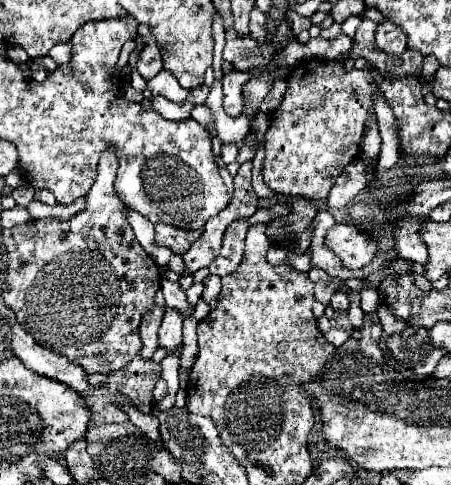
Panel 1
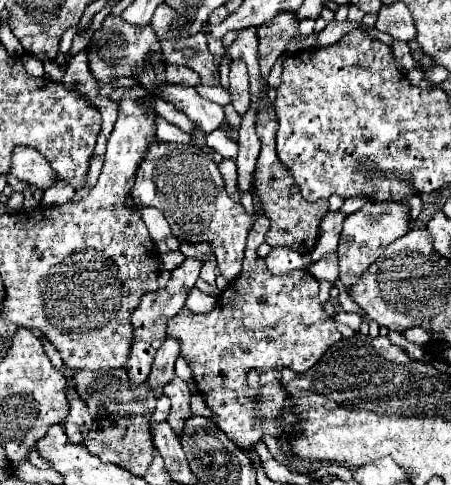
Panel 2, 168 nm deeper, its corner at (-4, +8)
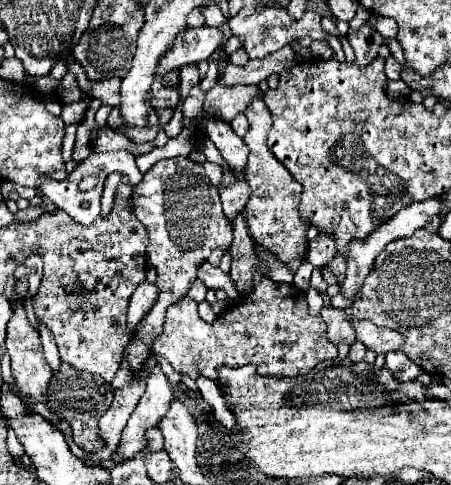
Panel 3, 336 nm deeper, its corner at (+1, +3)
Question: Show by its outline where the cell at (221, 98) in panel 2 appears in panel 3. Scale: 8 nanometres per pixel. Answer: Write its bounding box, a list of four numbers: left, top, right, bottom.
[203,85,259,121]

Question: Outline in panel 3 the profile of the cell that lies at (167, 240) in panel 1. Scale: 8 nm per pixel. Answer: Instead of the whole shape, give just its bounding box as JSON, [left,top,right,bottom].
[197,261,235,297]

